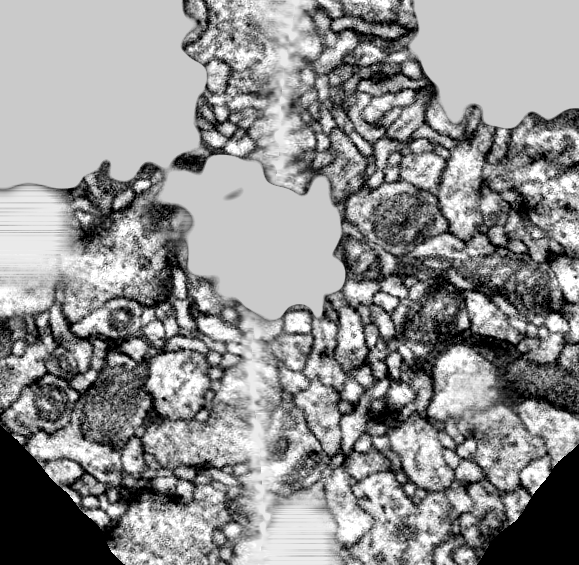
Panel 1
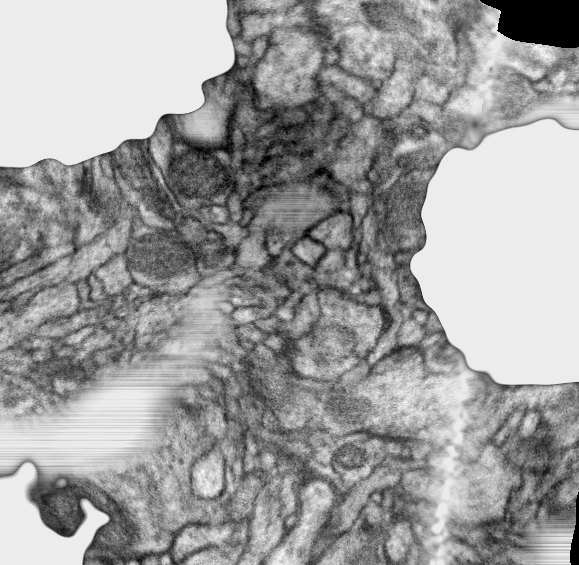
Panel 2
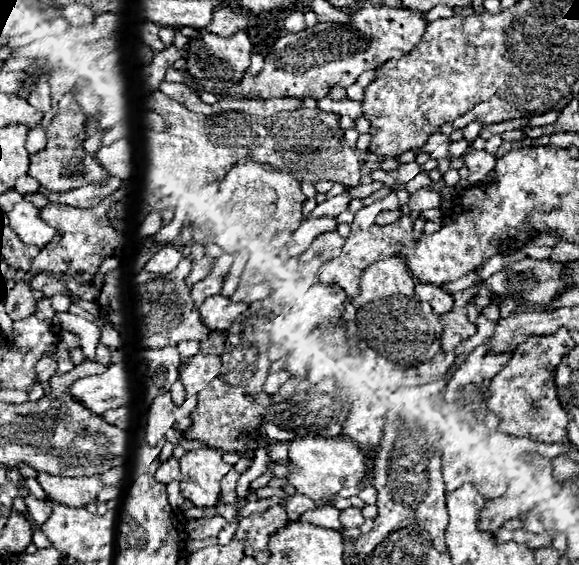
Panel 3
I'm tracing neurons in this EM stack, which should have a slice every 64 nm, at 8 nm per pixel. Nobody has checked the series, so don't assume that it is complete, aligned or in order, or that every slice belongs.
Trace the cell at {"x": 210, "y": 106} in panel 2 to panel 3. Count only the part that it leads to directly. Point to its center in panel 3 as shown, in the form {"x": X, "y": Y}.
{"x": 325, "y": 464}

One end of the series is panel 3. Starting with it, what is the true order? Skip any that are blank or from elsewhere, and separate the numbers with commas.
3, 2, 1

